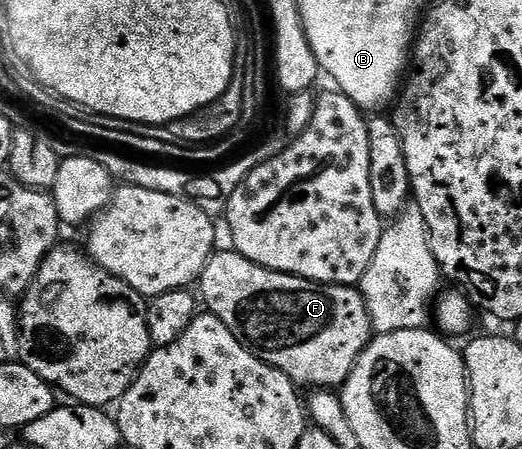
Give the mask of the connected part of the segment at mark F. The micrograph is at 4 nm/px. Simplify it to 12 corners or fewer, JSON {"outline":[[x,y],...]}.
{"outline":[[218,250],[208,314],[301,389],[337,389],[374,338],[357,287]]}

